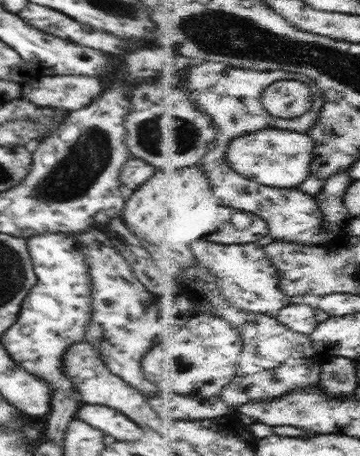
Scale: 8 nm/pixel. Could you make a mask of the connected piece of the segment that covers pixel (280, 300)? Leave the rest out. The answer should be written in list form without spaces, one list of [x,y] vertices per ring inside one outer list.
[[[195,241],[192,248],[199,261],[217,275],[225,296],[242,312],[272,315],[293,303],[293,299],[281,288],[279,269],[266,247],[260,243],[228,245],[214,241]]]

